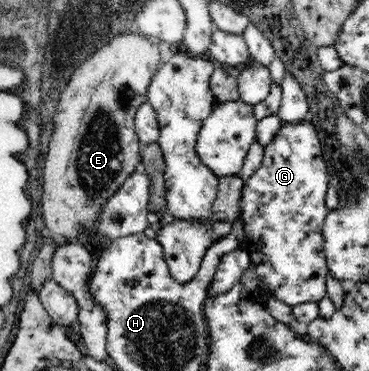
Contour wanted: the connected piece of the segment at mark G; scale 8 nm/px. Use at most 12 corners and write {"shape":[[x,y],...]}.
{"shape":[[283,123],[239,206],[260,283],[327,297],[327,164]]}

